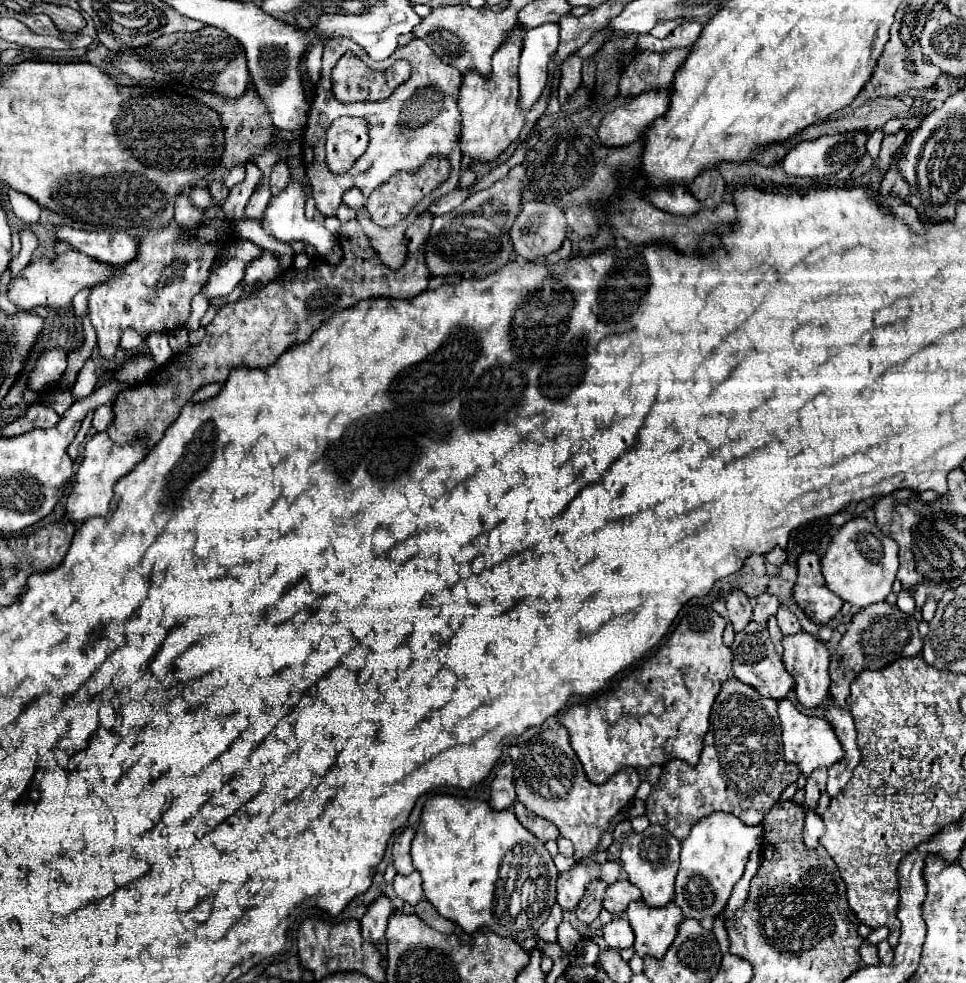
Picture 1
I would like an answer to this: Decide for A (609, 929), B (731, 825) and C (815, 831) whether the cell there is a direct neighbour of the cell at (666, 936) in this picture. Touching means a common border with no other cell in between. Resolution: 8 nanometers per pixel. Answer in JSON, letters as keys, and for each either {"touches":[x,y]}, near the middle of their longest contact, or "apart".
{"A":{"touches":[631,928]},"B":{"touches":[680,908]},"C":"apart"}

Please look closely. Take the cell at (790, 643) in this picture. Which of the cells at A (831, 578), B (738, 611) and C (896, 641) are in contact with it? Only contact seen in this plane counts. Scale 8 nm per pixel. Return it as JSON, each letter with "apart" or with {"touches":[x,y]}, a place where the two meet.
{"A":"apart","B":"apart","C":{"touches":[829,674]}}

